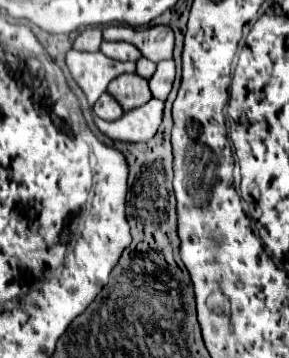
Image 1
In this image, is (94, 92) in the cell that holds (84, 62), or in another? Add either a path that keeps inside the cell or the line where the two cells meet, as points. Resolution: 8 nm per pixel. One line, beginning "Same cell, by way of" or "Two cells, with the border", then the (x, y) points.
Same cell, by way of (89, 77)

